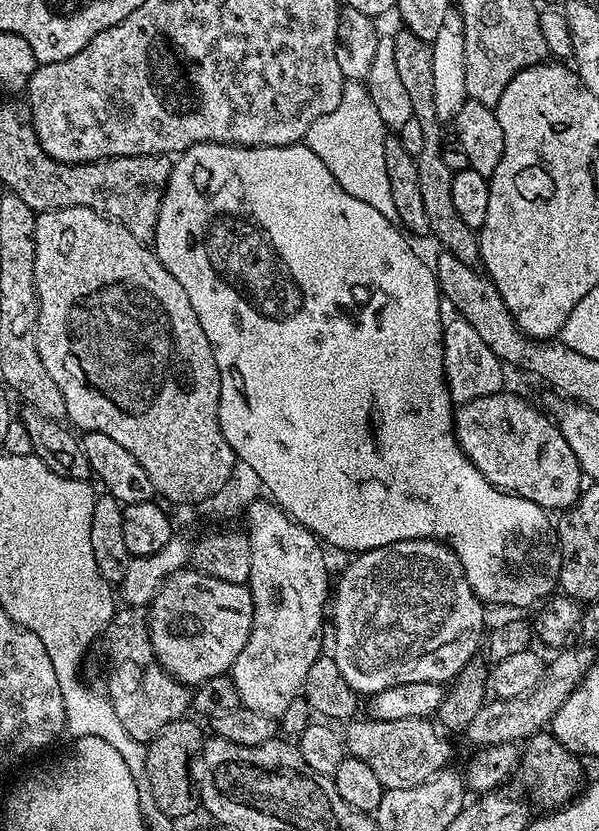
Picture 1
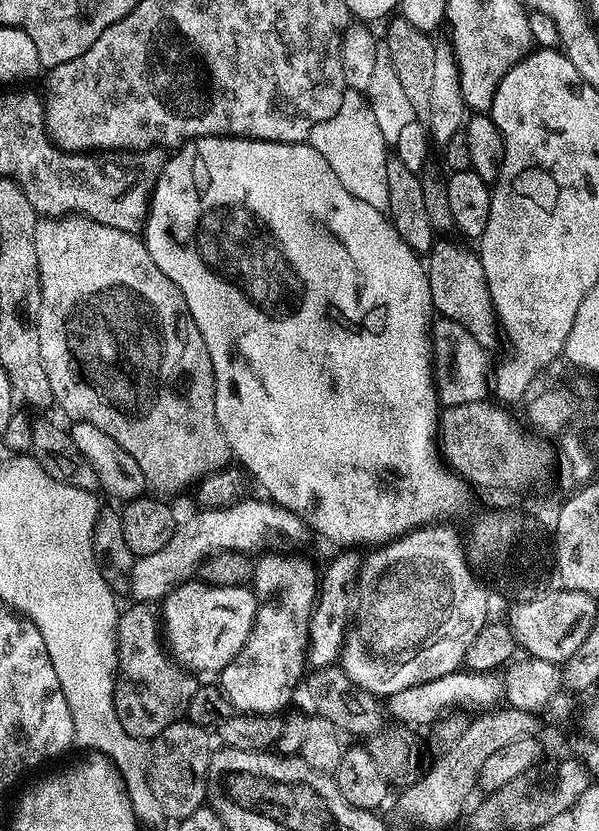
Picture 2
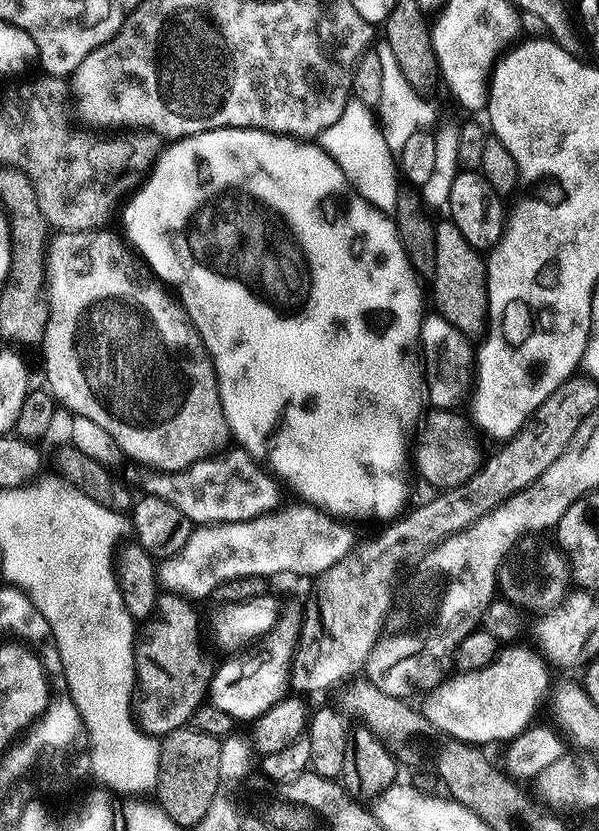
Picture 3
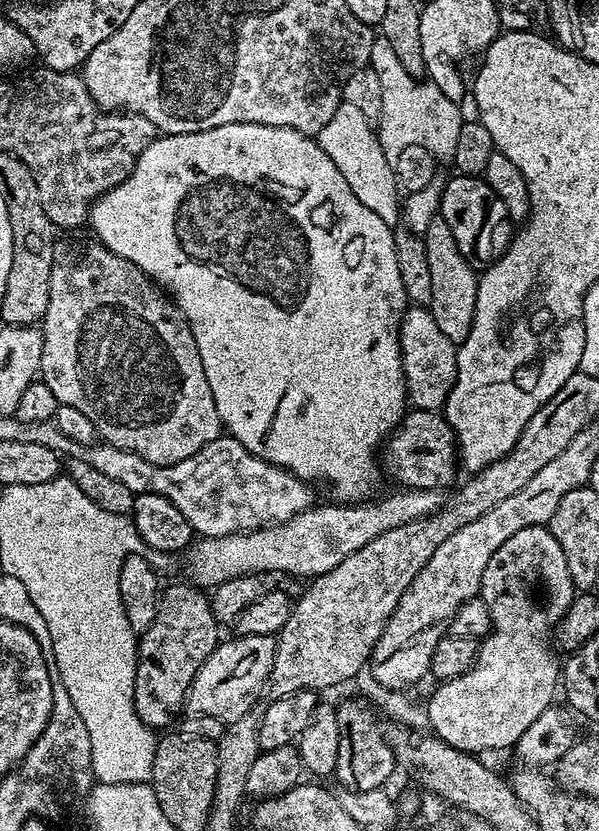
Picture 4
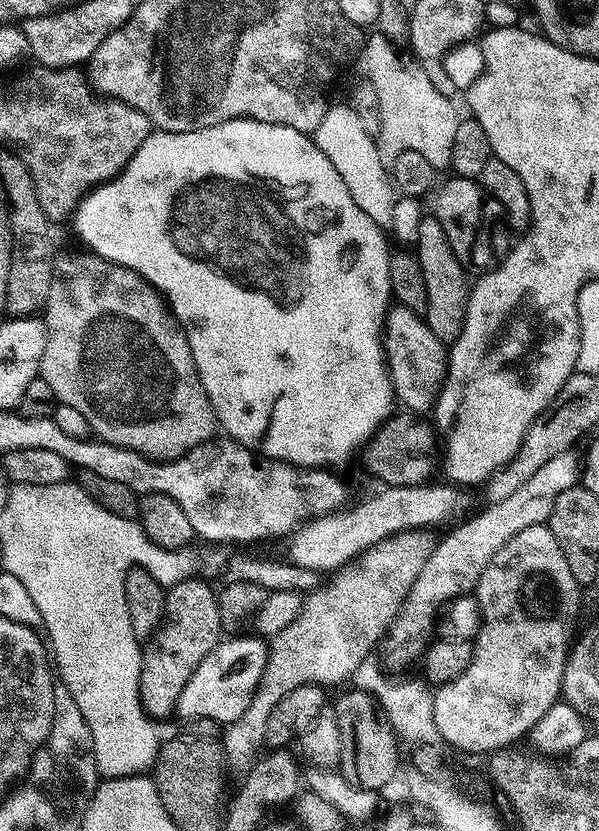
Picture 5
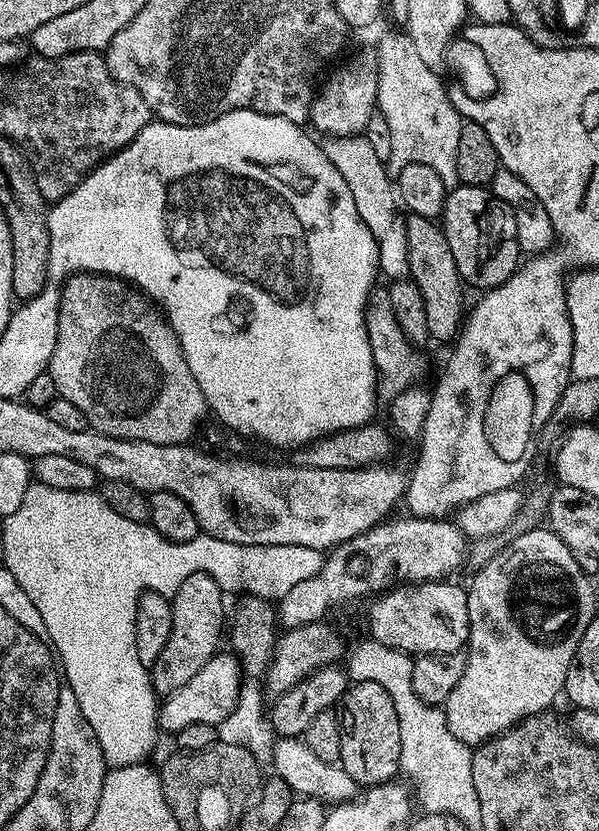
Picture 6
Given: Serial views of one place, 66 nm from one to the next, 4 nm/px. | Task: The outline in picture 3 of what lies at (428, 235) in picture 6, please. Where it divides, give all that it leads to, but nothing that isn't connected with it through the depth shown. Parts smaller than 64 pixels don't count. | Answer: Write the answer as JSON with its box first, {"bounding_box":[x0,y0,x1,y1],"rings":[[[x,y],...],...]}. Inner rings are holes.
{"bounding_box":[430,220,488,338],"rings":[[[441,220],[441,224],[439,221],[435,225],[436,249],[434,266],[430,270],[431,303],[433,300],[439,316],[446,318],[446,322],[450,322],[450,326],[457,328],[462,335],[469,338],[483,337],[488,326],[488,277],[485,257],[468,245],[452,220]]]}

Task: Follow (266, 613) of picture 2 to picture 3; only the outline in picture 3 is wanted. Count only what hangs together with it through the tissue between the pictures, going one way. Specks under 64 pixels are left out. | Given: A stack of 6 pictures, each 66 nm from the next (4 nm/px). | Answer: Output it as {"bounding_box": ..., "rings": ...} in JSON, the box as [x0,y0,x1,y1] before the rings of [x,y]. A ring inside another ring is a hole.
{"bounding_box":[210,604,301,722],"rings":[[[292,604],[285,612],[283,609],[277,615],[276,624],[262,638],[257,656],[251,656],[251,651],[248,650],[229,655],[225,659],[228,661],[213,671],[210,703],[218,706],[220,710],[226,710],[226,714],[230,714],[233,721],[251,722],[257,720],[266,710],[270,710],[270,706],[284,699],[290,688],[292,656],[296,652],[296,642],[300,639],[301,619],[301,605]],[[264,692],[268,692],[268,696],[264,696]]]}

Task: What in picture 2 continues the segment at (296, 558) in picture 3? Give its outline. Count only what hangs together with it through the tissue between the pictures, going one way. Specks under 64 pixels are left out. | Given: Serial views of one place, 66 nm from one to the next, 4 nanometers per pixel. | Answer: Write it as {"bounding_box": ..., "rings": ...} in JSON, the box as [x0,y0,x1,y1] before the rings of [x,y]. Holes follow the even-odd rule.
{"bounding_box":[131,499,302,602],"rings":[[[243,499],[234,505],[222,508],[204,508],[188,521],[177,527],[174,538],[154,554],[137,559],[132,568],[131,595],[140,602],[160,602],[168,593],[182,584],[189,583],[200,568],[200,563],[215,552],[252,552],[267,542],[268,536],[285,532],[296,536],[302,527],[299,516],[271,502]]]}

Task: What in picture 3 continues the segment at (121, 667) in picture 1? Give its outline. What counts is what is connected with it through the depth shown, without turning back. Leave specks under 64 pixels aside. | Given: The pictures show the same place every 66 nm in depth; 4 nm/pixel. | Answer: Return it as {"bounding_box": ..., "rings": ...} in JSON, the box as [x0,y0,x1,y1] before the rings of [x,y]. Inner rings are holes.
{"bounding_box":[132,591,214,738],"rings":[[[161,591],[154,614],[138,628],[132,714],[136,725],[150,736],[163,738],[167,732],[185,727],[210,692],[214,668],[200,650],[200,624],[192,608],[193,601]]]}

